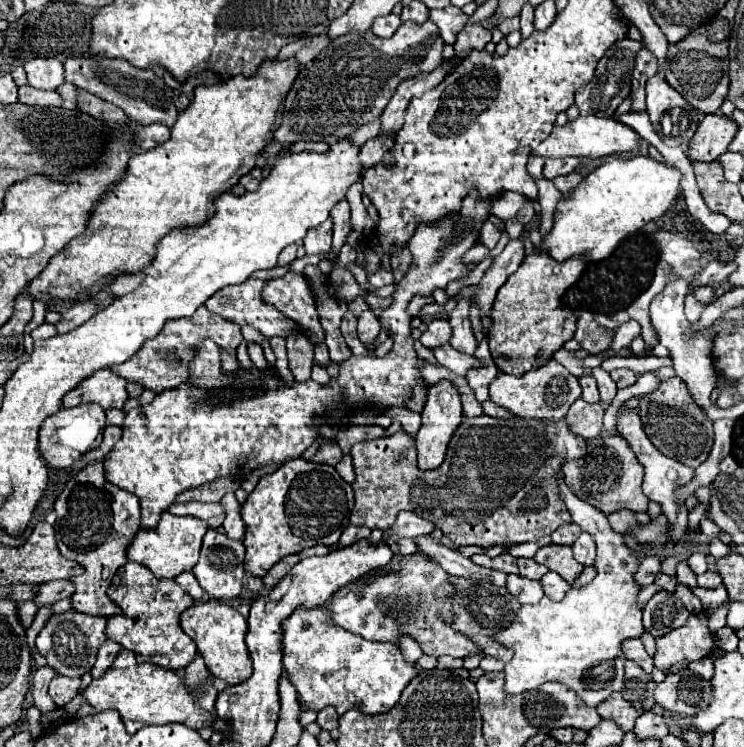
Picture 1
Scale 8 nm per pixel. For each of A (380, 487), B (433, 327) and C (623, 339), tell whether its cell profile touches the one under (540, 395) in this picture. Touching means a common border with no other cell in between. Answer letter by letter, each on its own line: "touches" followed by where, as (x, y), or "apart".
A: touches (539, 419)
B: apart
C: apart

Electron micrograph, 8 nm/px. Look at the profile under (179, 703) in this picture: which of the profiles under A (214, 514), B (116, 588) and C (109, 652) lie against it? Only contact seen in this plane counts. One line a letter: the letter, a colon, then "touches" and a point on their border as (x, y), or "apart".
A: apart
B: touches (149, 662)
C: touches (111, 665)

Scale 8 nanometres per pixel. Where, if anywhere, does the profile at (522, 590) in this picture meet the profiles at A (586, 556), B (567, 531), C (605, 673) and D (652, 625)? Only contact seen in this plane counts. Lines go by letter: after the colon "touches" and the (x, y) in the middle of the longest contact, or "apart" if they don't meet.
A: apart
B: apart
C: touches (533, 602)
D: apart

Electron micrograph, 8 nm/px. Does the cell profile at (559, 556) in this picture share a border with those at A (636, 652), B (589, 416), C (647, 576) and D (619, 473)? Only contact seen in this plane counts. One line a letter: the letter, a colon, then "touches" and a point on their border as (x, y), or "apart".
A: apart
B: apart
C: apart
D: apart

